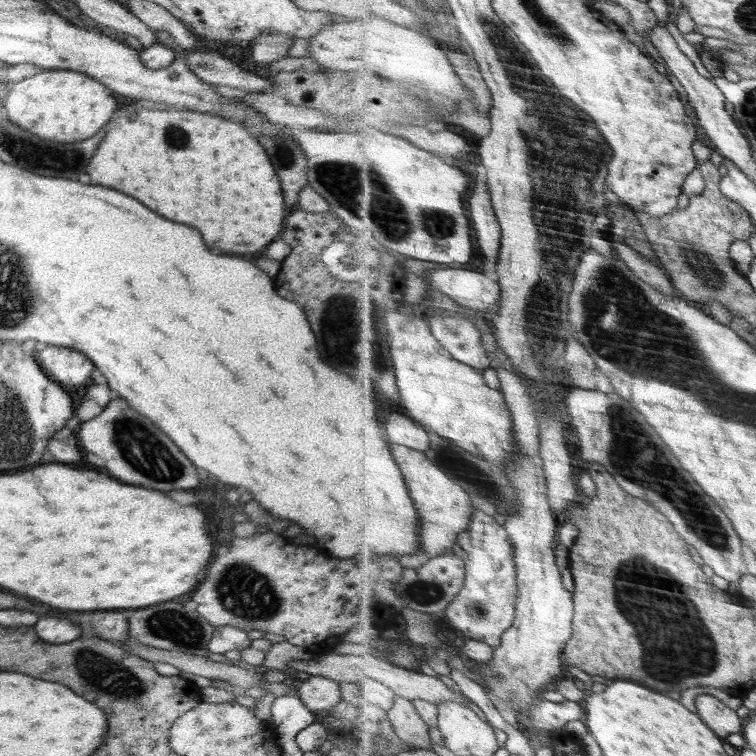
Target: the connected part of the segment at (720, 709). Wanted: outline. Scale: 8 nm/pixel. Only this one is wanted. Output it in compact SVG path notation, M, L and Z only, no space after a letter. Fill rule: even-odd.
M712 694L698 698L698 714L723 738L744 730L745 719Z

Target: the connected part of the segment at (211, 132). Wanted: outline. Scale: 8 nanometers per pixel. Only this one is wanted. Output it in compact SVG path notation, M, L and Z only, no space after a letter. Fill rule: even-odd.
M132 104L120 110L122 110L120 118L112 122L110 130L106 132L102 144L96 150L96 156L90 160L86 168L86 172L92 178L90 184L100 184L106 188L114 188L118 192L126 192L128 196L134 196L148 208L154 208L154 212L158 212L160 216L198 228L206 246L210 244L208 246L210 250L222 250L234 254L260 252L274 240L274 236L283 231L282 224L285 222L282 220L288 214L284 210L284 196L280 190L276 170L270 164L264 148L256 142L256 138L252 138L240 126L243 123L186 108L150 109L144 104L140 104L140 108Z

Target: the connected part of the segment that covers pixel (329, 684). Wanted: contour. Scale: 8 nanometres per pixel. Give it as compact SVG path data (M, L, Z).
M309 675L296 690L297 697L314 713L332 711L342 700L339 683L323 676Z

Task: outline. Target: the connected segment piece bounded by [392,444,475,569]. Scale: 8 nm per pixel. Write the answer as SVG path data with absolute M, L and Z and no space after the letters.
M392 444L396 460L402 468L406 482L409 484L412 498L415 500L417 509L421 516L421 552L416 555L402 555L396 557L406 568L423 567L429 560L437 559L454 551L458 539L463 532L466 532L471 525L475 515L475 504L473 496L455 480L452 480L442 468L421 450L401 445Z

